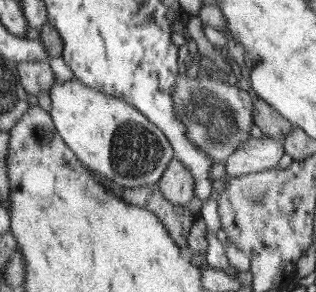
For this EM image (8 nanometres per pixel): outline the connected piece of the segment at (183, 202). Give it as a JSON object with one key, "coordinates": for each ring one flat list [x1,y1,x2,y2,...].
{"coordinates":[[175,157,171,159,157,183,163,196,173,204,188,208,189,202,195,196,195,177,191,176,185,163]]}

